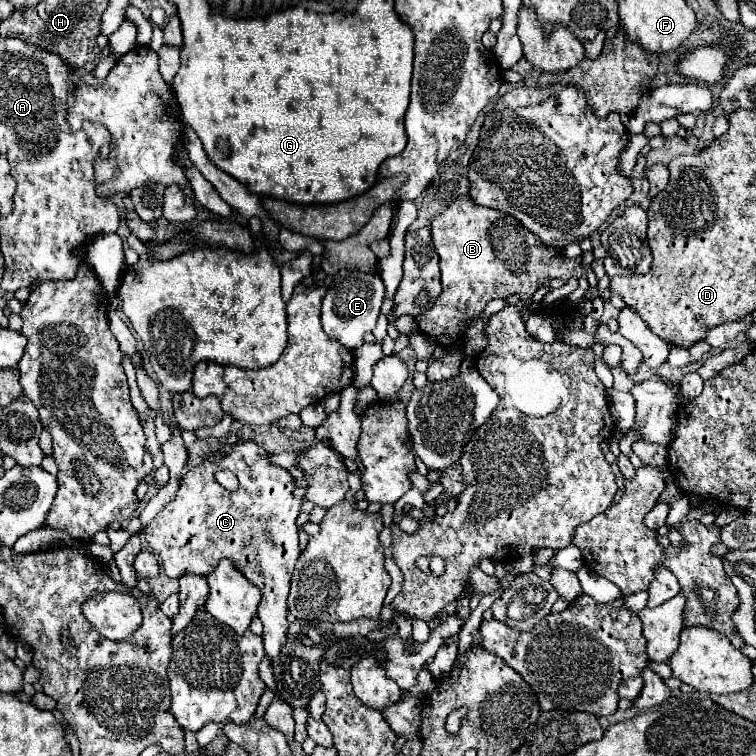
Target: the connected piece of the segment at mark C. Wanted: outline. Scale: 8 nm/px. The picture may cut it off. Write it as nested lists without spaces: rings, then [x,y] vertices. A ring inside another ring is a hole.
[[[239,441],[219,463],[203,461],[187,471],[179,481],[173,501],[169,501],[145,527],[145,539],[151,551],[159,555],[165,573],[173,579],[183,571],[209,575],[223,557],[229,557],[241,567],[243,575],[263,591],[257,617],[263,621],[265,657],[269,661],[277,659],[281,647],[285,647],[285,631],[289,627],[289,581],[301,553],[297,539],[299,529],[295,525],[301,501],[293,497],[295,487],[289,471],[271,465],[267,453],[259,445]],[[219,469],[235,473],[239,479],[235,491],[227,491],[215,481],[215,471]]]

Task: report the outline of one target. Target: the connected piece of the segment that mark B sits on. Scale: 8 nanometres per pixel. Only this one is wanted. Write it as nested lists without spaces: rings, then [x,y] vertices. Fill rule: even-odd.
[[[467,195],[453,201],[441,215],[437,215],[433,219],[431,233],[433,233],[433,243],[435,243],[435,249],[439,255],[443,291],[441,291],[439,299],[435,301],[435,305],[429,311],[425,311],[423,315],[417,315],[415,321],[423,333],[427,333],[431,339],[435,339],[443,347],[461,343],[463,323],[467,323],[469,319],[477,319],[479,313],[485,309],[485,305],[491,299],[519,295],[523,301],[529,301],[529,297],[537,291],[539,281],[545,277],[551,277],[551,279],[561,277],[567,281],[573,275],[575,277],[583,275],[581,259],[571,259],[571,261],[565,259],[561,253],[545,247],[535,235],[531,235],[531,231],[523,229],[513,217],[509,217],[501,211],[495,211],[495,209],[485,209],[485,207],[473,203]]]

